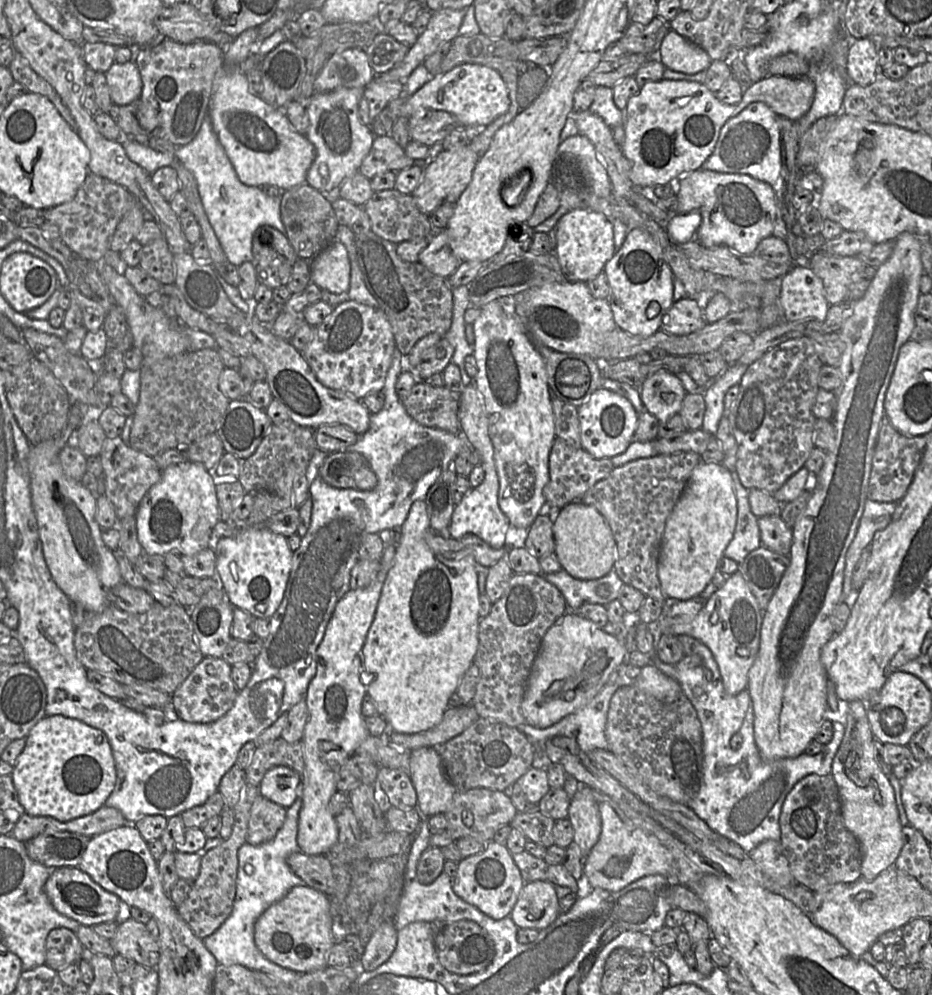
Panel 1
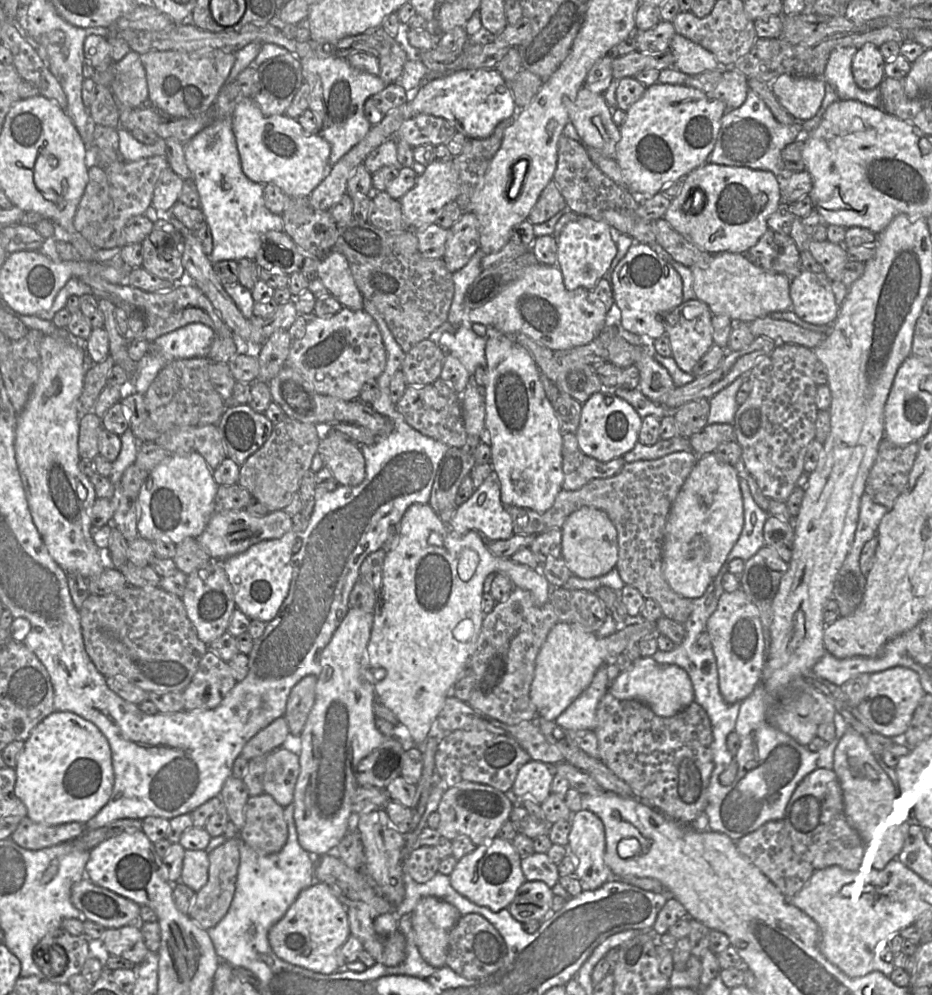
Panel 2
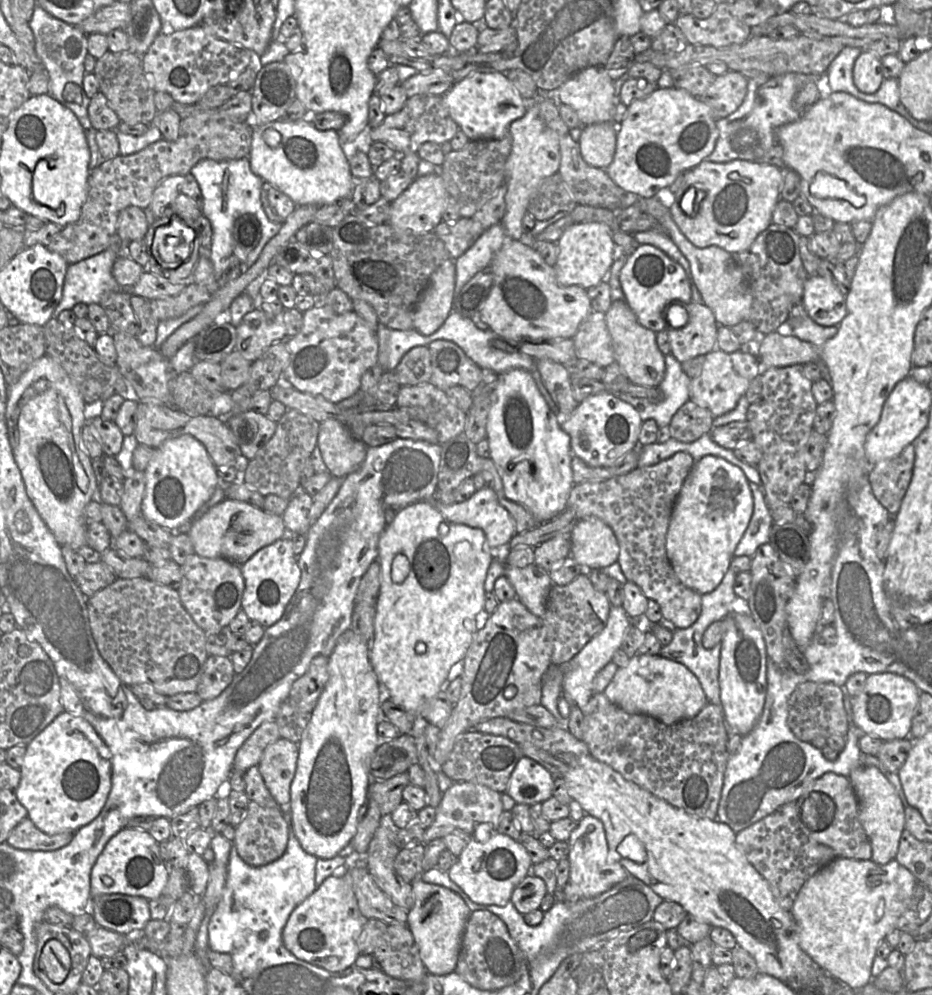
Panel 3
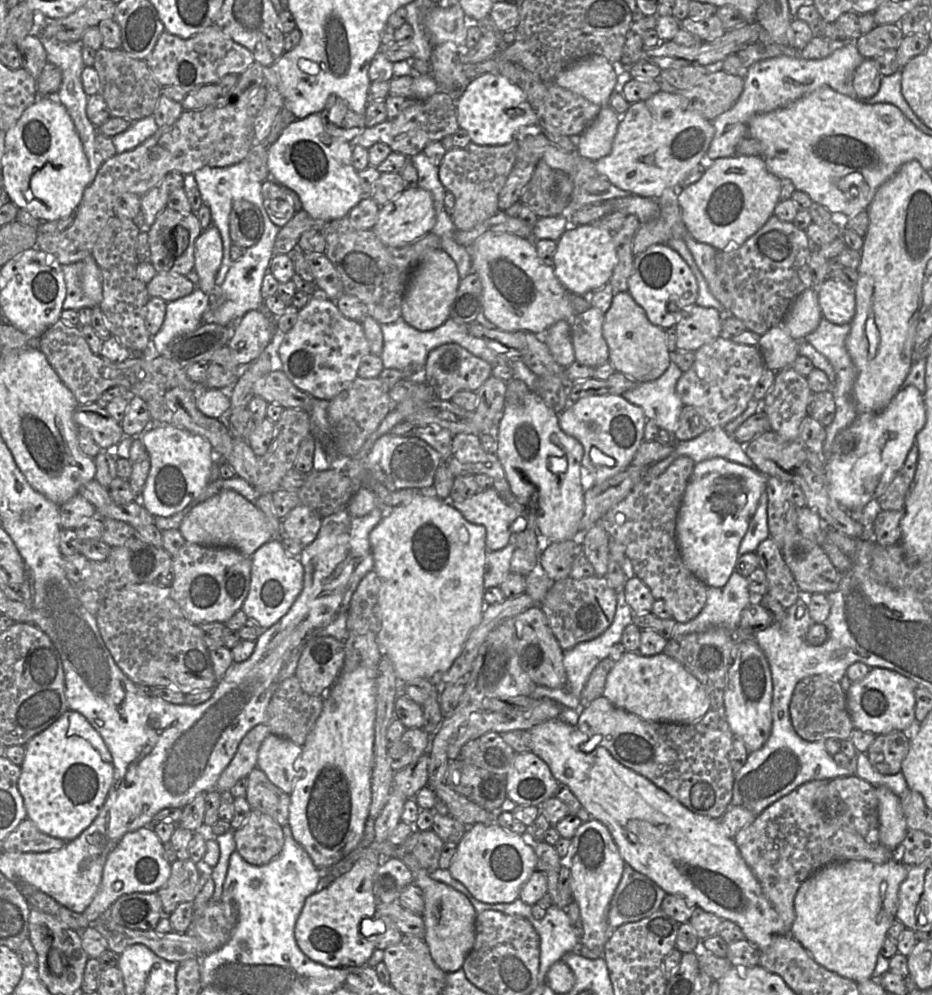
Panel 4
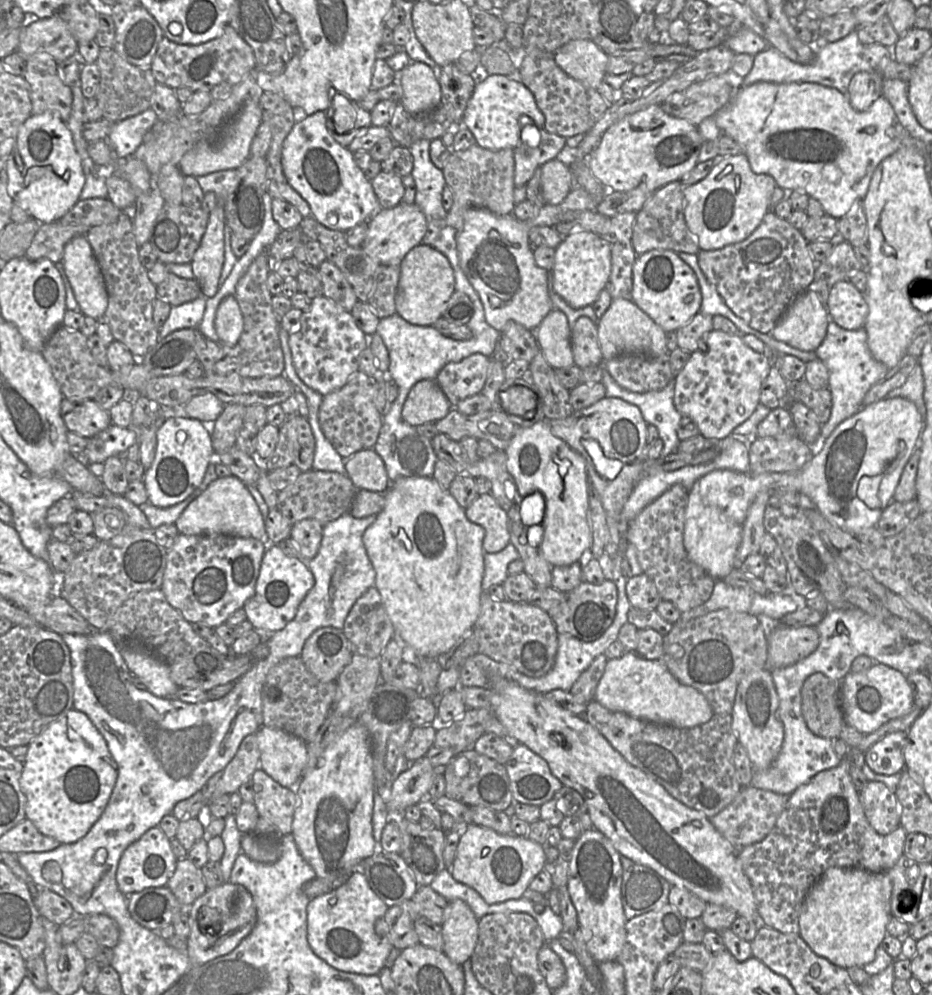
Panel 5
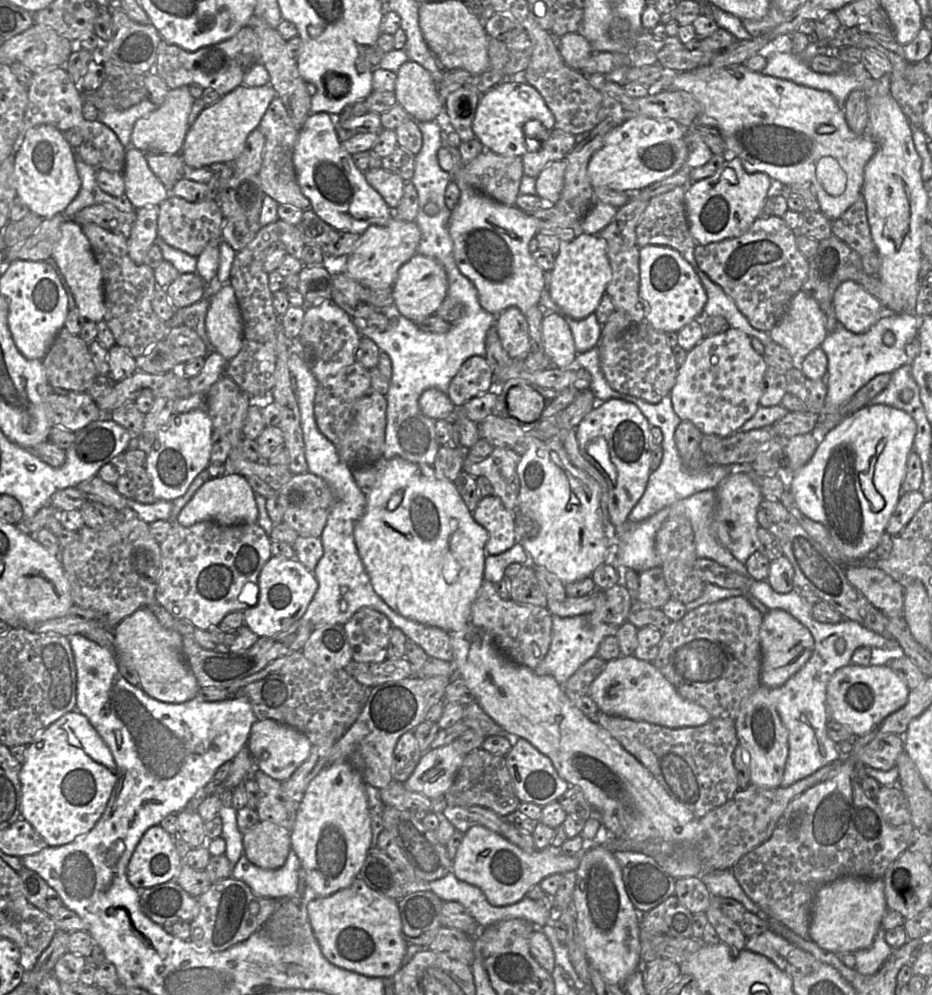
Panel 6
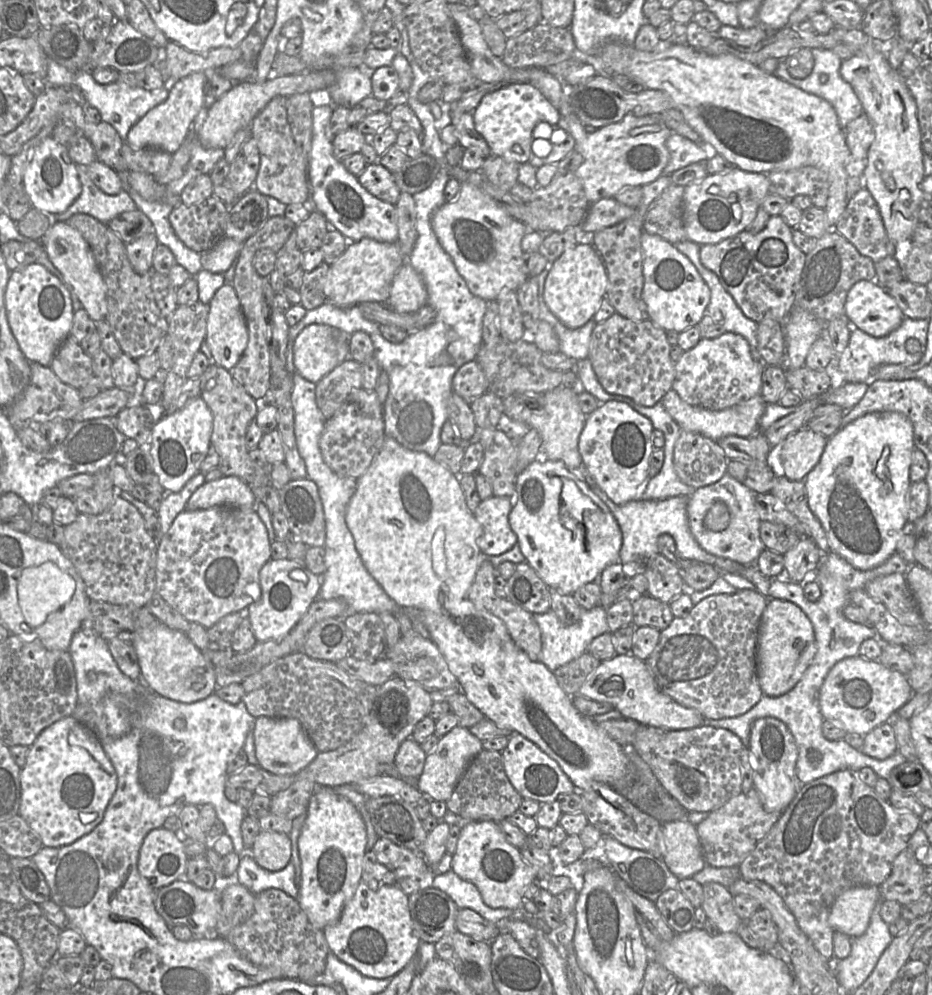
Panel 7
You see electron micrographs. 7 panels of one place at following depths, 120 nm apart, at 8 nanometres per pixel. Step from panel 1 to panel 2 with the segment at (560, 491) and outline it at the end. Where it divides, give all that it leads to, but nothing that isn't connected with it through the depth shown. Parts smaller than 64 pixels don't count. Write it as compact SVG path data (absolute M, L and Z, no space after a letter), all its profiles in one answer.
M563 433L562 469L564 480L562 490L575 491L593 479L610 478L625 465L622 457L601 462L585 455L579 448L573 433Z

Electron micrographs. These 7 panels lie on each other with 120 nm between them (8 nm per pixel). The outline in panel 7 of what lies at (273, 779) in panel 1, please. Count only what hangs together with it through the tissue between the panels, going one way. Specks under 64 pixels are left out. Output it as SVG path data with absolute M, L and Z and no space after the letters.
M261 716L253 722L255 755L260 767L276 775L294 775L307 767L318 755L302 724L295 718Z

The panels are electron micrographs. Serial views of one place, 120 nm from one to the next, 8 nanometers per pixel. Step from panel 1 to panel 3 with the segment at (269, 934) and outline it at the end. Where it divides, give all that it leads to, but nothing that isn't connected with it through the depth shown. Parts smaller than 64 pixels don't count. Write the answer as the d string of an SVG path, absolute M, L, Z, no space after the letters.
M344 875L330 876L293 910L283 928L282 940L298 959L329 972L341 972L360 956L356 941L367 921Z

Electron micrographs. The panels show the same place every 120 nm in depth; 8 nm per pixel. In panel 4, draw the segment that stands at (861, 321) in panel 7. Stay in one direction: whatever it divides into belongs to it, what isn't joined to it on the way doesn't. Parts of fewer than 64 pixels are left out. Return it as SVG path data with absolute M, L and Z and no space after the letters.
M833 278L815 288L824 318L838 325L851 323L856 312L854 288Z

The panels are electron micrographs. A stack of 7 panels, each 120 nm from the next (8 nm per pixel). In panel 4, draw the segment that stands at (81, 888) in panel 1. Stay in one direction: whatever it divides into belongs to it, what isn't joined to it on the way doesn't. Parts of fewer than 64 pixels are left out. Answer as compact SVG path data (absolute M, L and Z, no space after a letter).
M134 892L119 897L108 909L119 925L134 930L154 930L162 918L162 902L157 892Z

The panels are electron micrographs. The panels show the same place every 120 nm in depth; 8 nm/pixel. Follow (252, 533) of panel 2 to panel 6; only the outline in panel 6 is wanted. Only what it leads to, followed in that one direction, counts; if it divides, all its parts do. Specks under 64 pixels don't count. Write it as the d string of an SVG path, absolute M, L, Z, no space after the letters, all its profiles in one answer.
M224 474L206 481L181 509L175 521L184 527L201 521L213 521L230 526L257 523L258 515L255 492L247 479L240 474Z

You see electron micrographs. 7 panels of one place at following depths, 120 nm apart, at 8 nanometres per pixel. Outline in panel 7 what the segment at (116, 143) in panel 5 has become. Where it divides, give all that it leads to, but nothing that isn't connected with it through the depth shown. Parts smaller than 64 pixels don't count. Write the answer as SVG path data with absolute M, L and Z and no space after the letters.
M80 71L83 71L83 74L77 79L77 87L83 92L88 105L99 111L102 121L110 124L124 142L126 142L131 127L145 116L149 110L164 102L169 95L168 85L151 91L138 86L129 86L123 82L102 85L94 80L91 71Z

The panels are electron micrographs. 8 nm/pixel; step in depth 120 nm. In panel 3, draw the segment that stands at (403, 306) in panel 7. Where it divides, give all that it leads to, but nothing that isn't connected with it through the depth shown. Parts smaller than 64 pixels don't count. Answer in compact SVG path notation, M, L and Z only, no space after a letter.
M454 260L445 261L431 275L413 317L414 329L420 334L436 332L453 311L455 280Z

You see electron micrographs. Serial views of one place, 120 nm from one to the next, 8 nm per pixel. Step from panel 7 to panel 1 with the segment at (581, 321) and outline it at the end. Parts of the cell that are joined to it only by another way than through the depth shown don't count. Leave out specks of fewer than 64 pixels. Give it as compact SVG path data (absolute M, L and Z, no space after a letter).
M586 208L574 209L559 219L556 230L554 255L568 281L587 283L593 280L616 253L613 224L603 213Z

